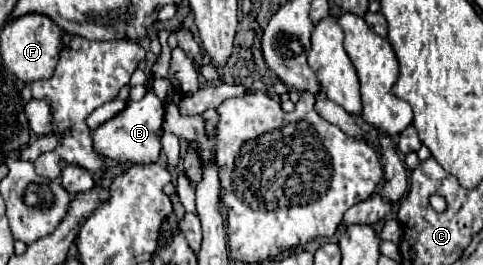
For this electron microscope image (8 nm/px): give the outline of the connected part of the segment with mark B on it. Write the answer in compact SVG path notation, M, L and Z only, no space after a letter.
M148 91L144 99L130 101L128 103L128 115L116 115L104 125L100 125L94 131L94 145L96 151L120 165L146 165L156 163L160 157L160 125L164 121L164 109L160 109L162 101L154 95L154 91Z

